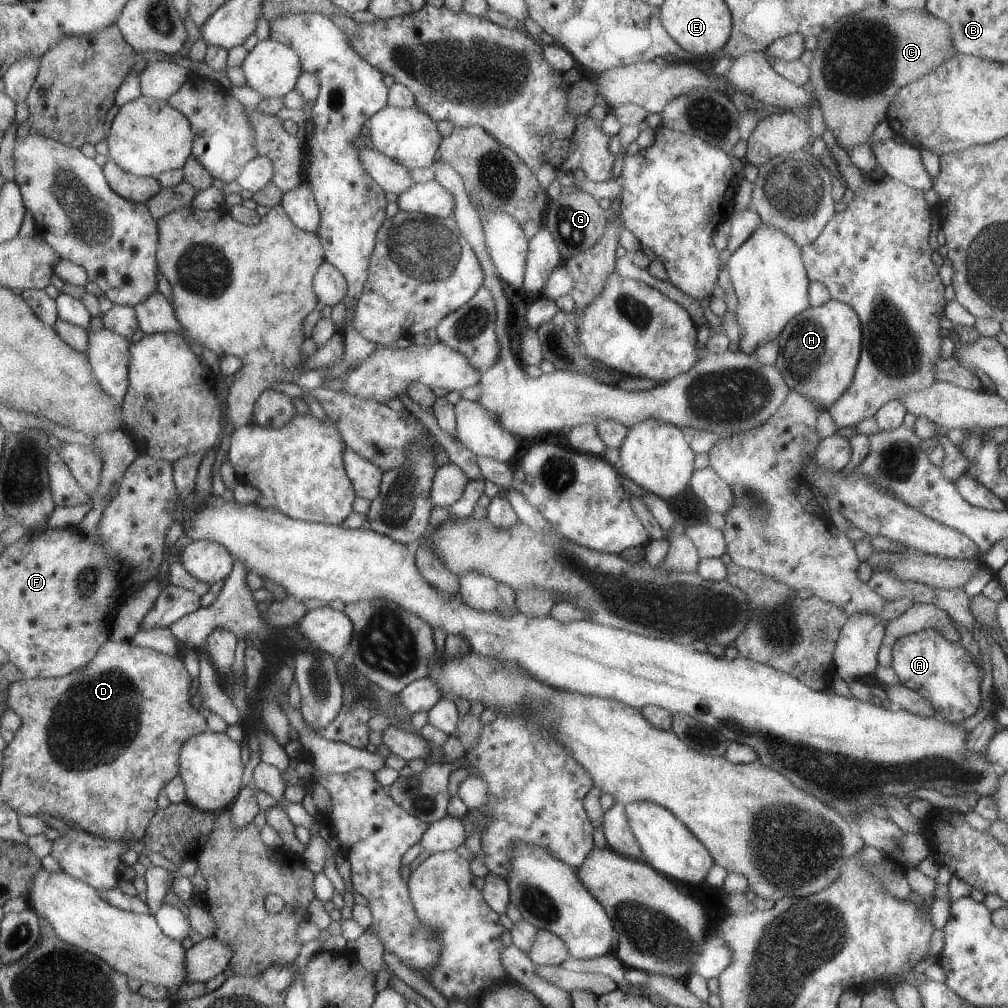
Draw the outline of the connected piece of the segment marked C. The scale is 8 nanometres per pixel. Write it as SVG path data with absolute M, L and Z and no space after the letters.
M887 5L866 6L861 12L851 13L834 22L829 28L826 28L818 38L818 47L812 51L814 60L809 66L809 81L812 84L814 94L818 97L818 102L824 114L825 127L832 131L836 138L836 143L842 146L846 151L850 151L854 146L866 143L872 136L874 128L879 126L883 121L887 121L889 105L892 103L894 96L905 86L916 81L924 74L930 73L936 69L943 61L948 61L956 52L951 44L950 28L941 19L930 15L927 10L917 9L896 9Z

